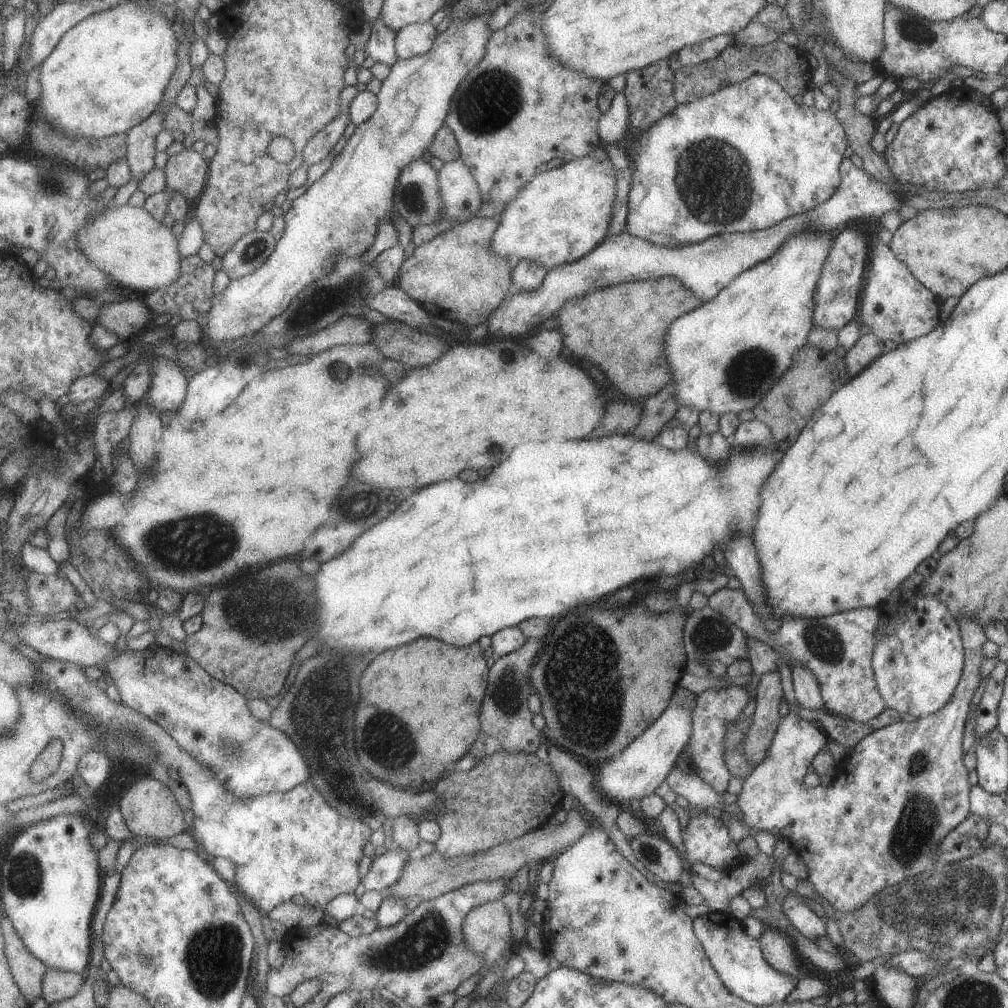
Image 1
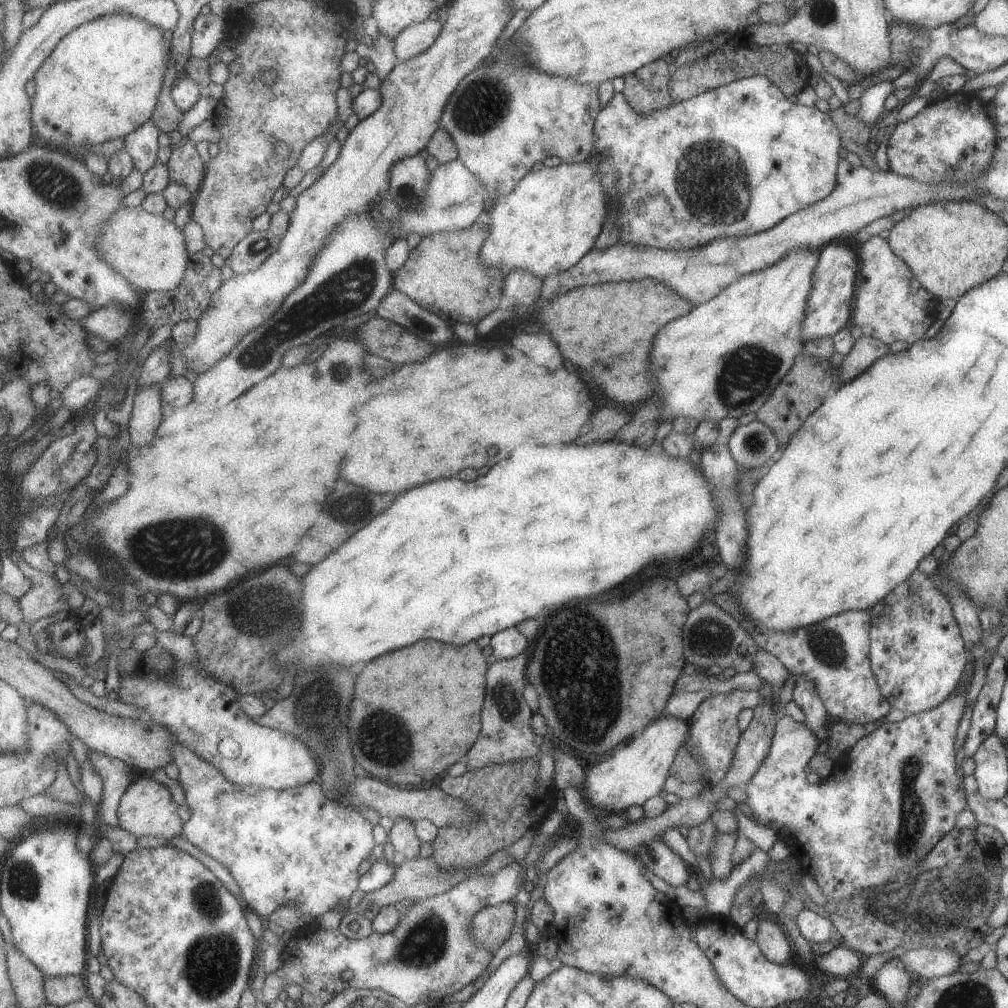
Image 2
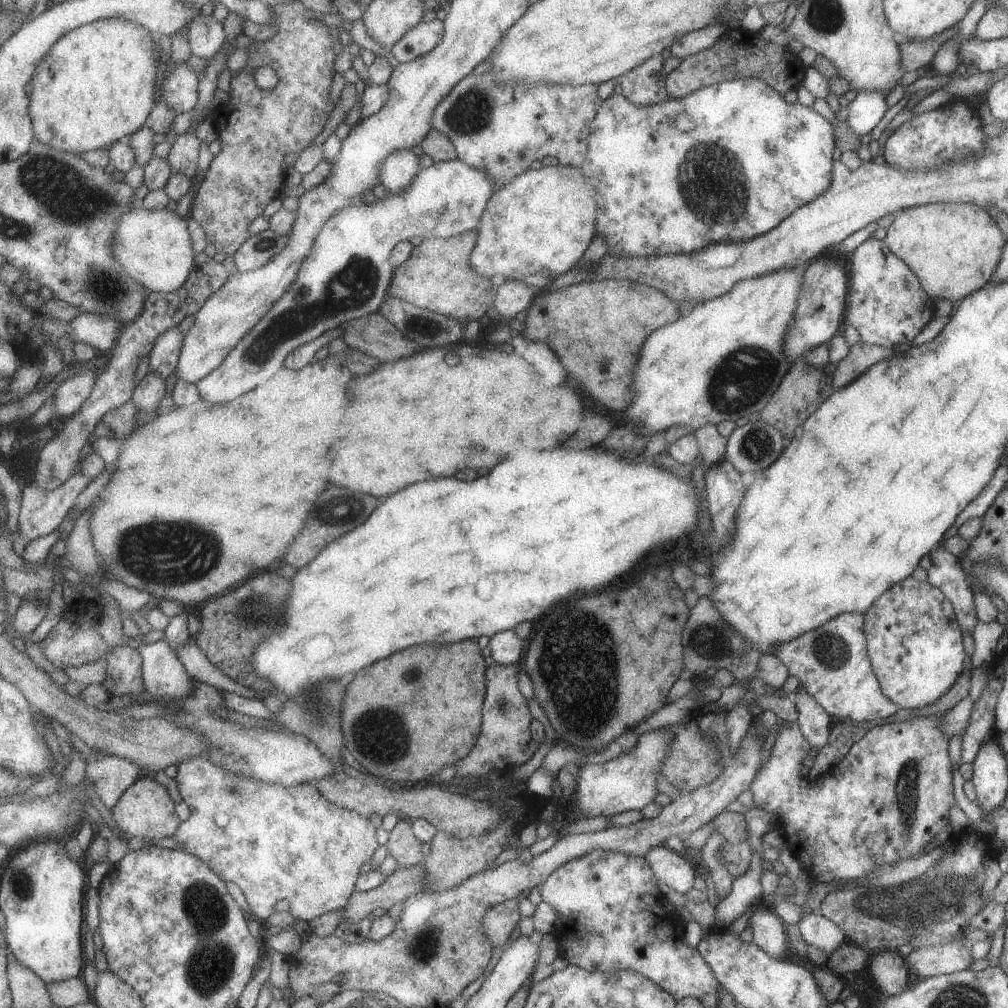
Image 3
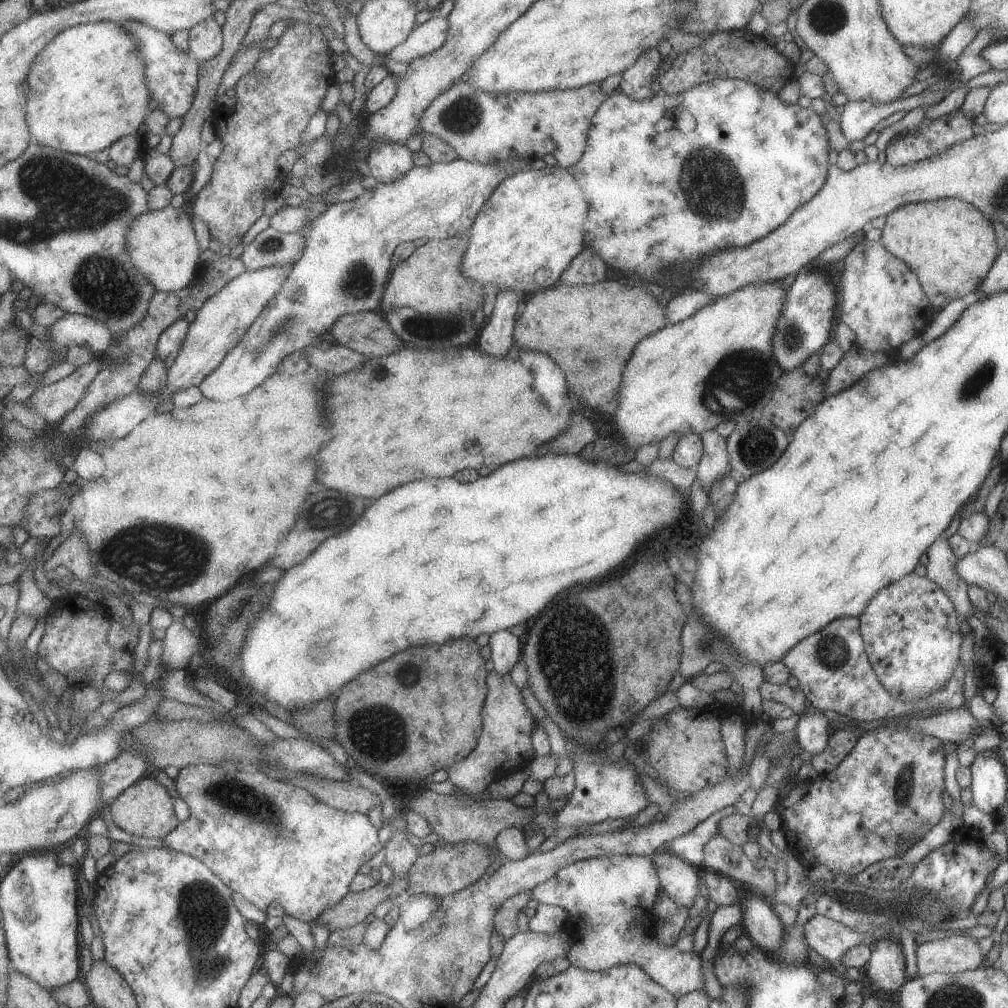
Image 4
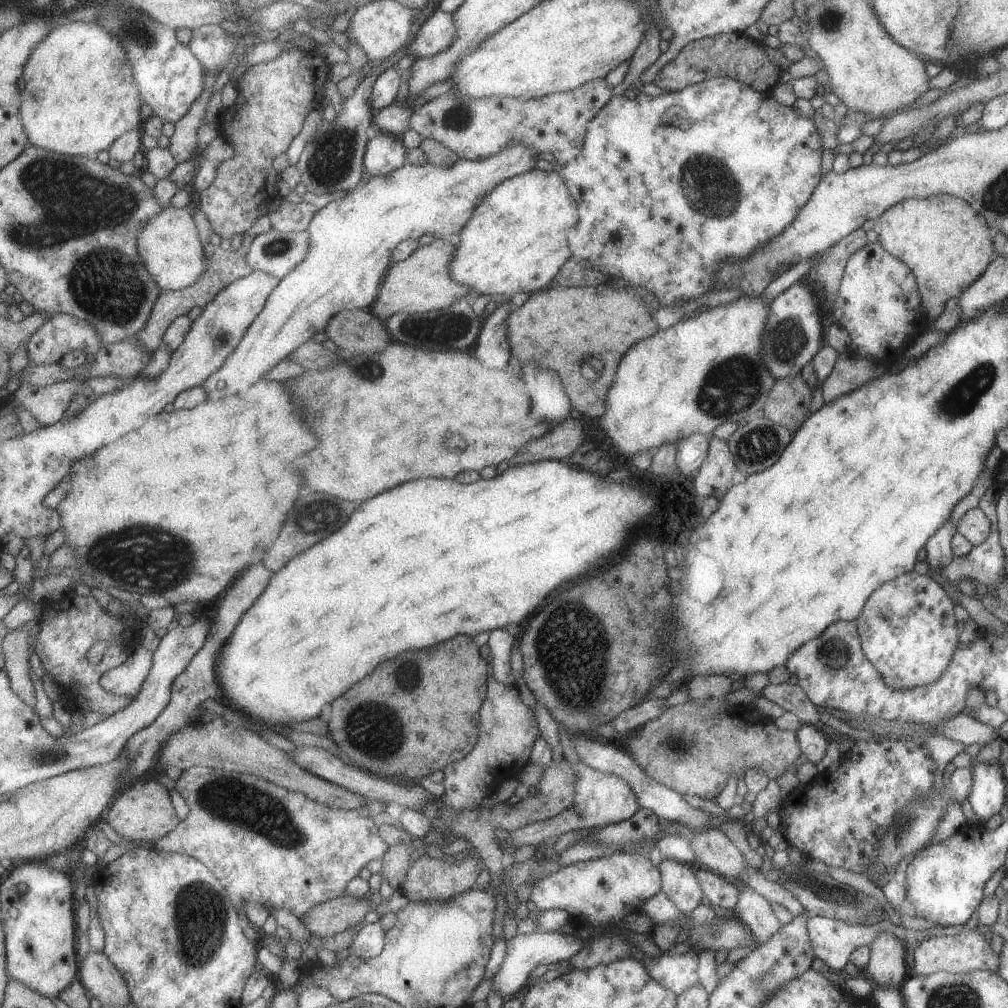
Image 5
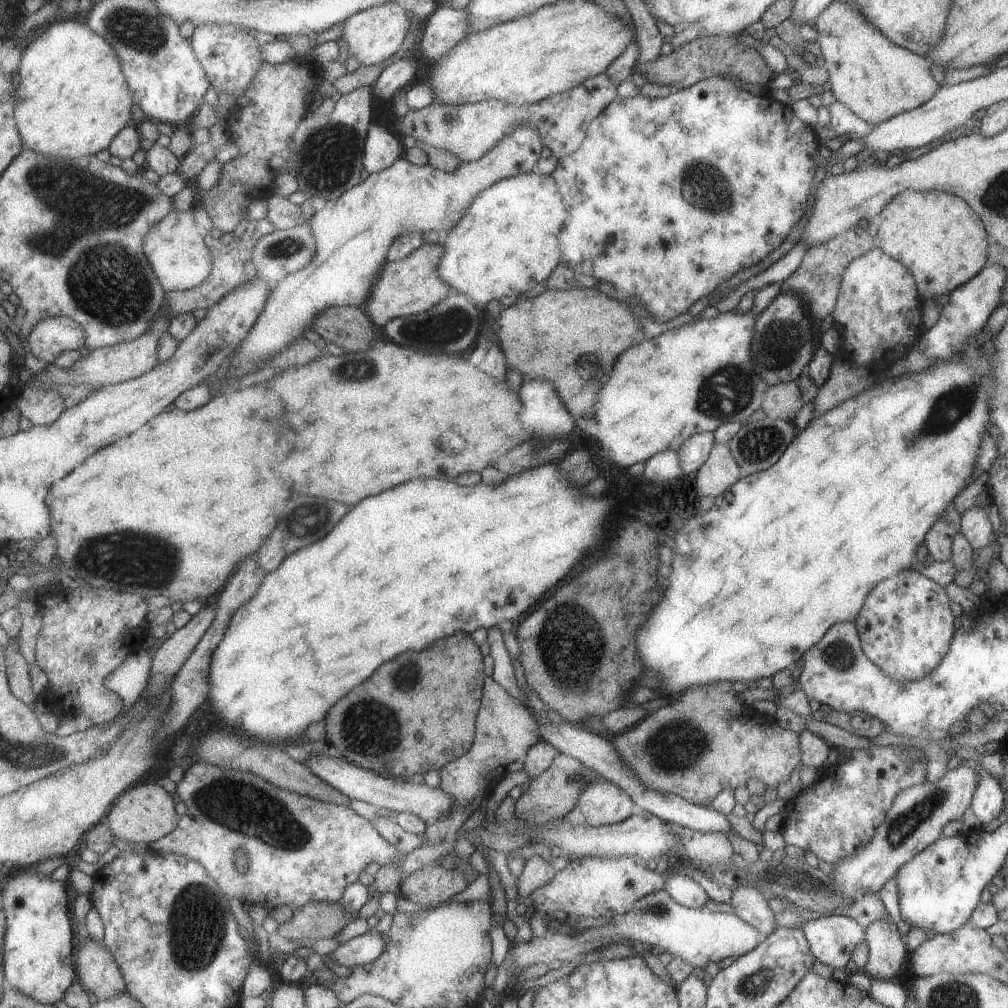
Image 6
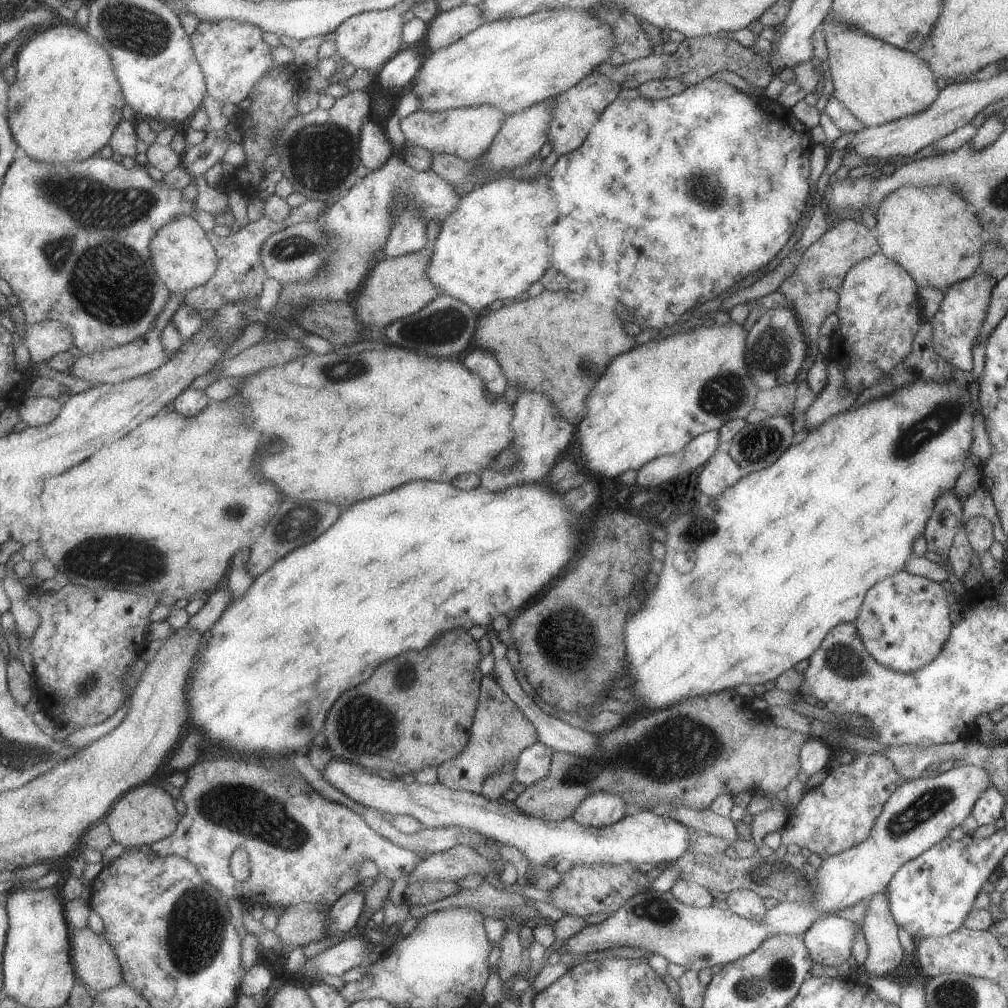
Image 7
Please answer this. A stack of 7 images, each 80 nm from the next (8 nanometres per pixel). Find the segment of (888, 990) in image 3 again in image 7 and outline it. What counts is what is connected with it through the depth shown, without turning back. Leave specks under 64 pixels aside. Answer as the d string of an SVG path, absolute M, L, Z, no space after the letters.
M877 893L865 902L866 910L860 931L867 943L867 958L862 964L870 977L894 977L905 953L897 939L887 897Z

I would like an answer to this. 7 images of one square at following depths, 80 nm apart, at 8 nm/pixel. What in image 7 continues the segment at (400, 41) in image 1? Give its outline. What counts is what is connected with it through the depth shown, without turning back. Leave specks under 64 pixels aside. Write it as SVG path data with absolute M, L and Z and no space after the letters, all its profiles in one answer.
M461 5L448 11L441 10L429 24L427 44L431 52L437 52L459 42L483 23L482 12L475 5Z

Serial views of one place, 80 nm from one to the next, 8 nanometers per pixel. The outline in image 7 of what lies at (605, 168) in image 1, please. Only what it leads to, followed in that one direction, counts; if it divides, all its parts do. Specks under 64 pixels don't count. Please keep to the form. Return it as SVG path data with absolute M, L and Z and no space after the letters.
M509 175L477 186L462 198L458 209L440 224L440 232L430 245L434 250L434 258L428 271L430 279L443 294L453 295L456 299L469 303L477 312L487 308L495 300L519 298L551 266L549 252L552 248L547 233L558 220L555 202L546 178L541 176L522 179Z

